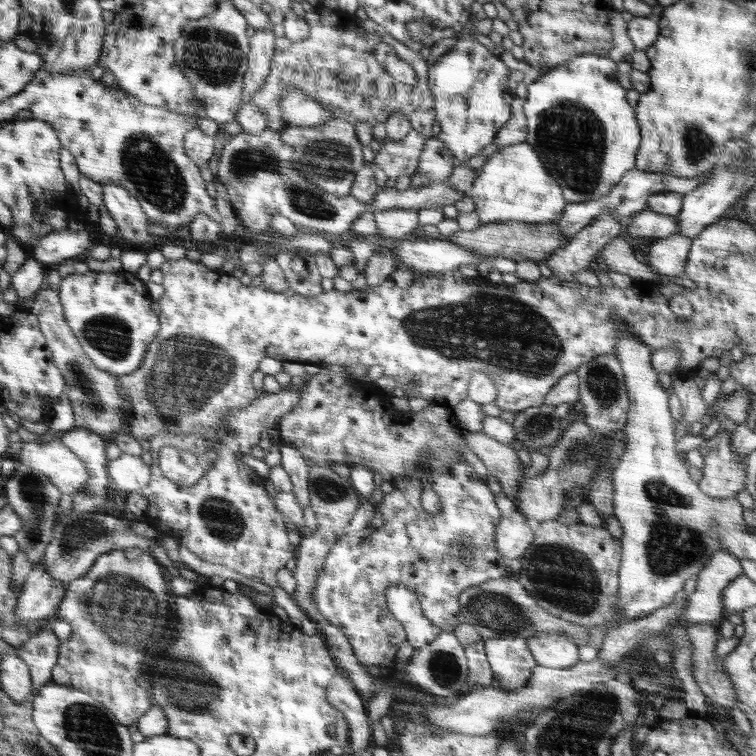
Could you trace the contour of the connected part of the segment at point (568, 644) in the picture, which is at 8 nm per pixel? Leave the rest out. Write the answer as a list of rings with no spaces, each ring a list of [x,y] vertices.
[[[546,632],[527,640],[532,657],[537,665],[547,668],[571,668],[579,662],[579,646],[560,635],[560,632]]]

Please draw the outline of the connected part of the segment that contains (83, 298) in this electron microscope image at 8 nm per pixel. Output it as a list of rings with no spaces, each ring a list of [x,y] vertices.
[[[89,269],[84,273],[72,273],[62,277],[59,288],[59,298],[63,305],[64,318],[72,334],[76,335],[82,350],[96,365],[96,368],[115,375],[126,375],[140,368],[148,344],[160,330],[159,316],[151,309],[153,301],[146,285],[138,279],[135,273],[120,270],[118,273],[102,272]]]

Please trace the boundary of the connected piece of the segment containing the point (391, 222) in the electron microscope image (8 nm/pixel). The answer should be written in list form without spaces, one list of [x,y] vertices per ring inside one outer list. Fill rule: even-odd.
[[[394,208],[376,212],[373,215],[375,216],[377,235],[385,239],[404,240],[412,237],[419,227],[418,214],[412,209]]]

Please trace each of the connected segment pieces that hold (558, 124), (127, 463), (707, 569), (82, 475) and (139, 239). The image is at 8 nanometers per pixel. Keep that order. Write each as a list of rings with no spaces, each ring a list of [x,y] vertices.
[[[584,53],[527,86],[528,96],[522,101],[528,128],[525,141],[562,188],[568,204],[607,196],[635,168],[640,125],[626,99],[626,89],[616,81],[616,64],[609,56]]]
[[[122,453],[107,464],[113,491],[126,494],[146,487],[150,483],[152,468],[142,461],[140,455]]]
[[[726,549],[714,551],[708,563],[698,573],[696,590],[689,596],[681,624],[685,627],[721,619],[725,615],[721,597],[724,587],[742,574],[738,557]]]
[[[60,439],[48,443],[40,441],[22,443],[22,451],[14,455],[18,464],[36,469],[60,489],[61,493],[78,495],[88,486],[88,469],[76,453],[67,448]]]
[[[110,180],[107,184],[101,184],[101,188],[103,204],[114,219],[122,238],[135,244],[137,248],[153,247],[154,238],[149,236],[147,230],[150,220],[142,211],[138,200],[126,188]]]

